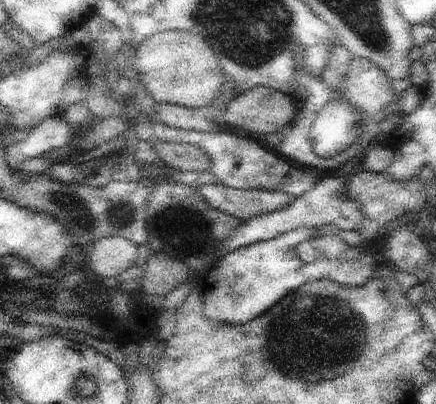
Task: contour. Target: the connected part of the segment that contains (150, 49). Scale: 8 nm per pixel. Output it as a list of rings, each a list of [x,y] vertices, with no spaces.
[[[167,30],[139,41],[135,57],[139,81],[157,103],[167,102],[198,110],[210,107],[223,91],[224,81],[228,81],[213,48],[200,35],[187,30]]]

